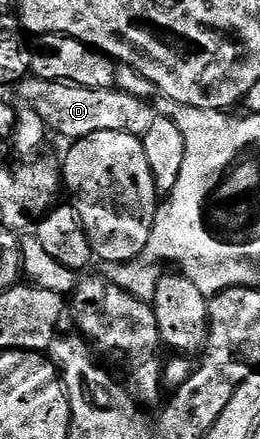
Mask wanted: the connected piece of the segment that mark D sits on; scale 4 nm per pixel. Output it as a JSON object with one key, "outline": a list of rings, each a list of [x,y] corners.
{"outline":[[[28,76],[18,83],[17,90],[27,102],[32,102],[34,113],[45,124],[70,140],[93,136],[93,132],[125,132],[143,135],[153,128],[157,111],[143,98],[135,94],[126,94],[123,88],[113,90],[94,90],[84,86],[74,86],[71,82],[46,82],[34,76]]]}

